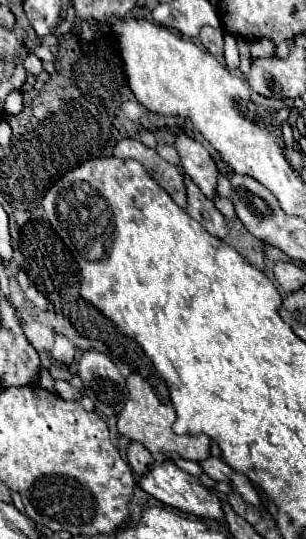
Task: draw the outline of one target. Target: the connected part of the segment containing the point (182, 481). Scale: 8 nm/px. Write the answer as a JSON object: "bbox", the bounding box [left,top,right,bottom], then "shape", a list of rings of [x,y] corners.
{"bbox":[141,461,225,523],"shape":[[[161,461],[161,465],[155,465],[143,479],[141,479],[141,489],[147,491],[149,495],[153,495],[155,499],[159,499],[165,505],[171,505],[175,509],[181,509],[185,513],[193,513],[197,517],[205,517],[205,519],[215,519],[219,523],[225,523],[225,515],[223,515],[223,503],[205,487],[205,495],[199,497],[201,491],[201,481],[185,471],[181,471],[173,461]]]}

